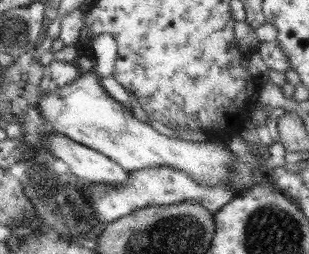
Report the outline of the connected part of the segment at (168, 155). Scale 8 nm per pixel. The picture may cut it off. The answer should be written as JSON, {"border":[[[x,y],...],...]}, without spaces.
{"border":[[[86,73],[68,85],[52,92],[43,92],[37,99],[42,117],[52,123],[56,132],[80,142],[109,157],[126,170],[166,166],[190,174],[202,185],[215,186],[226,179],[234,159],[226,146],[212,142],[190,142],[170,138],[156,132],[151,125],[141,122],[129,108],[114,100],[101,86],[96,73]]]}

